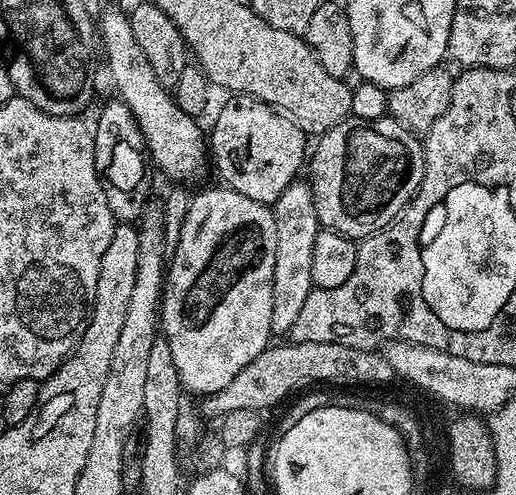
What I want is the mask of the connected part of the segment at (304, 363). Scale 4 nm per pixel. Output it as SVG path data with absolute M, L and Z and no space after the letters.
M295 342L289 346L270 345L264 350L227 388L208 395L201 406L207 417L220 420L227 412L236 412L238 408L251 408L268 412L277 406L288 394L309 386L312 382L334 382L337 386L365 386L368 382L394 381L395 375L391 364L380 353L373 350L351 348L347 344L331 344L330 342Z

